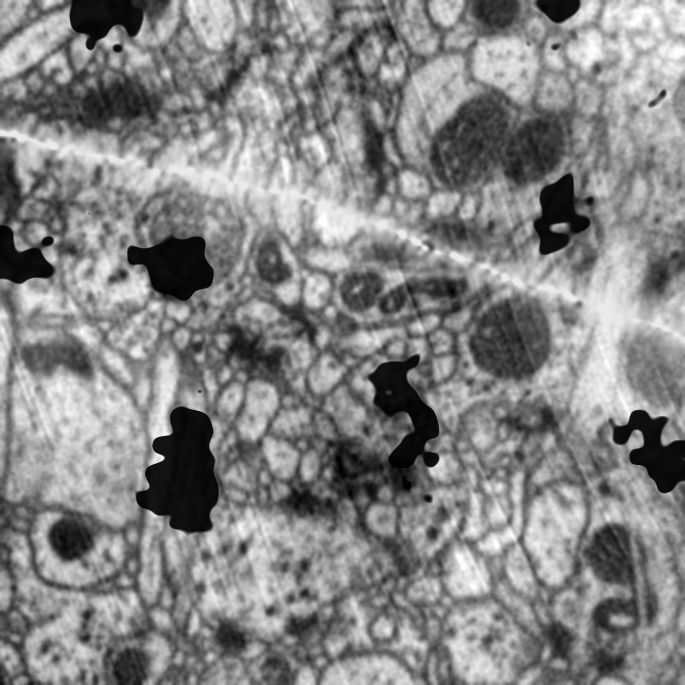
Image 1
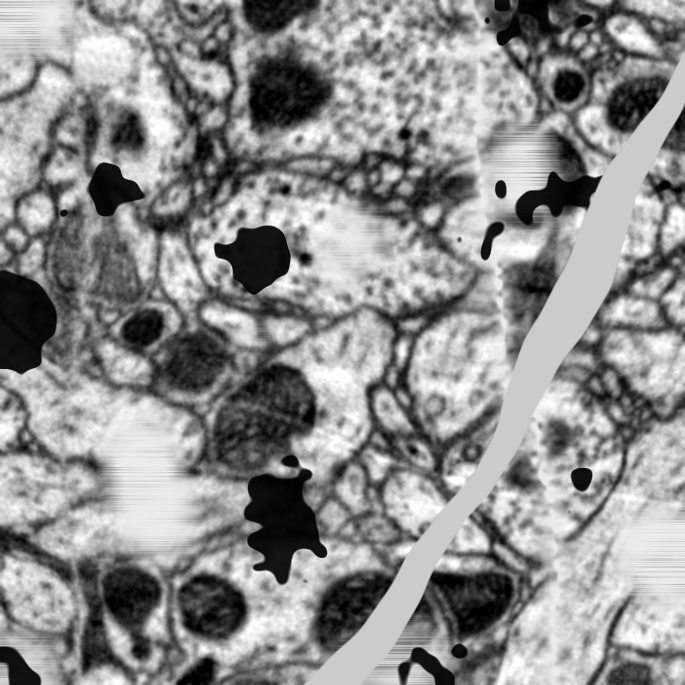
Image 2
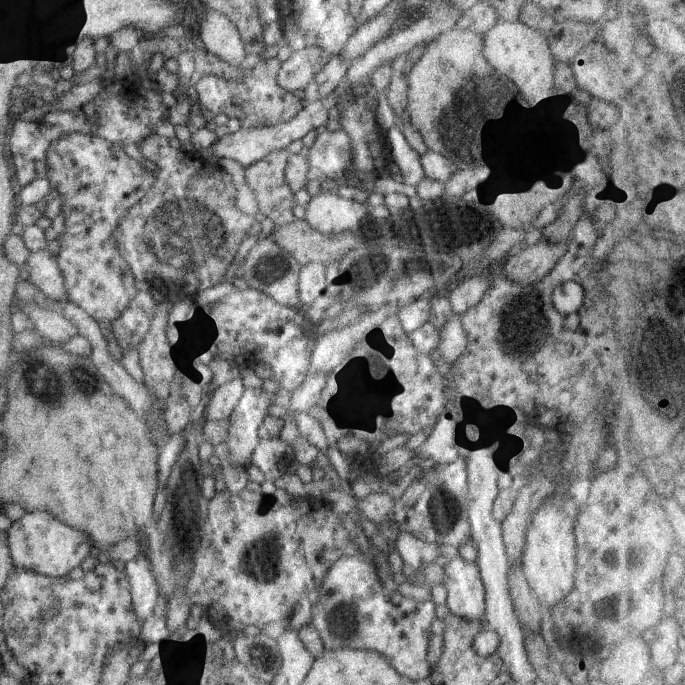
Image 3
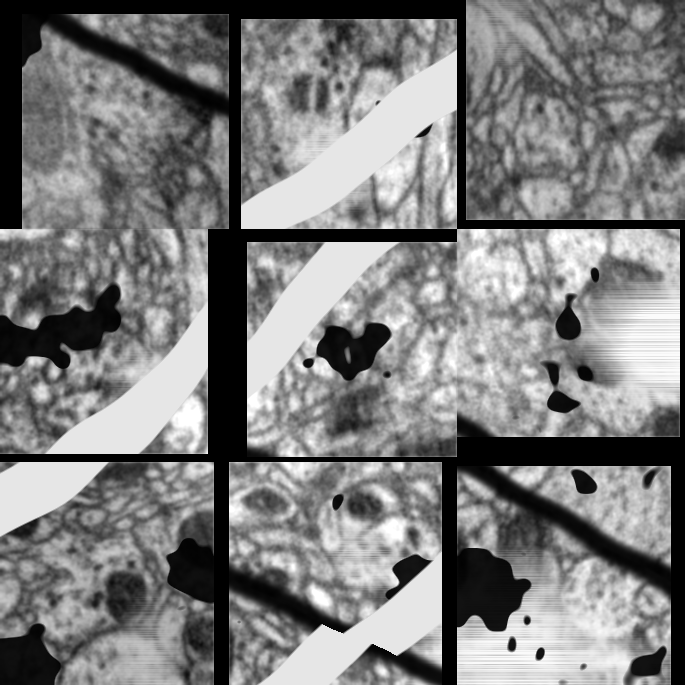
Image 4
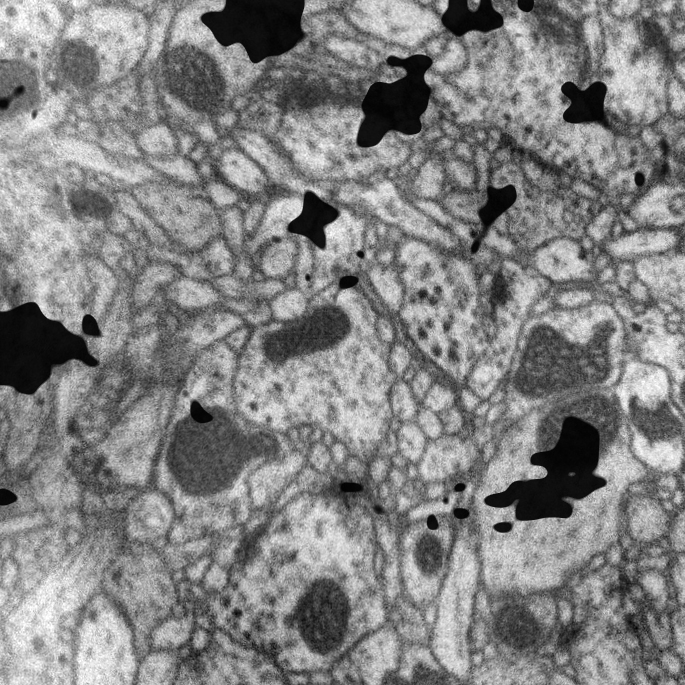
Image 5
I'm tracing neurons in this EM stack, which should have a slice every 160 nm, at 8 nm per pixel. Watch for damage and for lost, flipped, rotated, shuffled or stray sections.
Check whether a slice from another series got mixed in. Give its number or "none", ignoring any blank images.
2

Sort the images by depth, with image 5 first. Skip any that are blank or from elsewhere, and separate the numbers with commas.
5, 4, 3, 1

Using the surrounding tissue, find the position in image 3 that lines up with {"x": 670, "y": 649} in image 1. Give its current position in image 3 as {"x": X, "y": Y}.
{"x": 648, "y": 644}

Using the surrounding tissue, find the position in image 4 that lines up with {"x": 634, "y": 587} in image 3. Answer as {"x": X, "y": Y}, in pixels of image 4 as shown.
{"x": 297, "y": 126}

